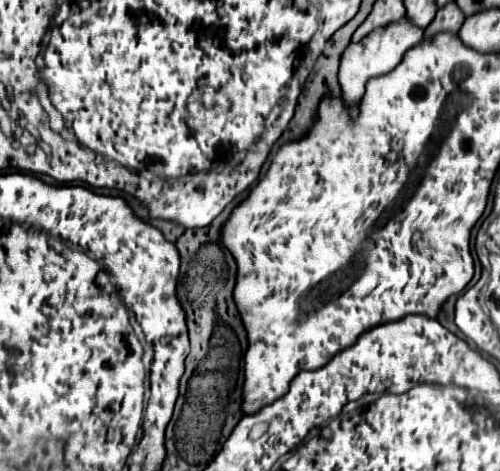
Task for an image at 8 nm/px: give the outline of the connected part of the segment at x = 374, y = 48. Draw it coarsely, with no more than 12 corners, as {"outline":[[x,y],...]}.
{"outline":[[410,18],[342,52],[342,100],[360,102],[368,78],[392,72],[424,30]]}

